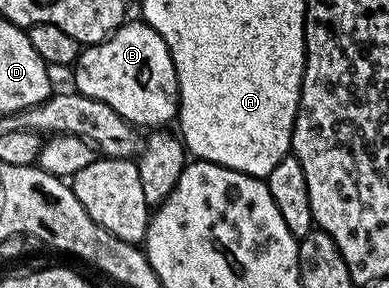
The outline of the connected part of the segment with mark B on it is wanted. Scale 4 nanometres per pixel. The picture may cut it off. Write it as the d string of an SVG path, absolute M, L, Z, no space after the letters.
M125 22L101 44L89 44L74 65L75 91L106 102L122 118L141 130L156 130L177 119L180 106L178 78L166 42L148 24Z

